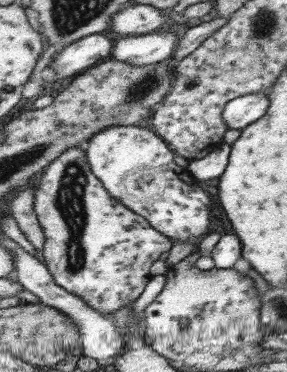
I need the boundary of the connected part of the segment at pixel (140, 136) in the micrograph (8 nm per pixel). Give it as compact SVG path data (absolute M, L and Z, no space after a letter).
M111 125L90 138L86 150L93 172L105 183L109 192L126 207L148 219L150 225L164 235L170 236L175 243L180 240L196 244L207 235L210 225L210 205L212 205L210 195L202 187L190 187L194 183L193 175L187 168L176 163L174 151L157 132L153 133L148 127L142 128L137 125Z

